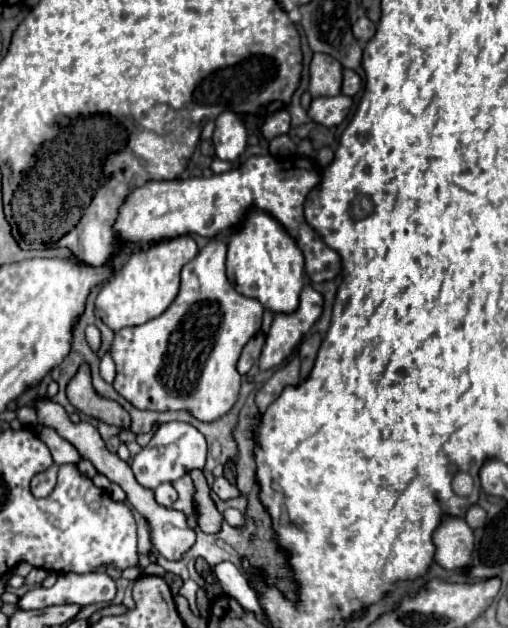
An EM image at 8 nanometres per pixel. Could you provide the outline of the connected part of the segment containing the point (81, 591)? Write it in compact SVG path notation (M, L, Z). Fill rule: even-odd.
M96 571L86 575L60 573L54 587L34 587L20 597L16 609L44 609L52 605L74 603L80 607L110 603L116 595L116 583L110 575Z

